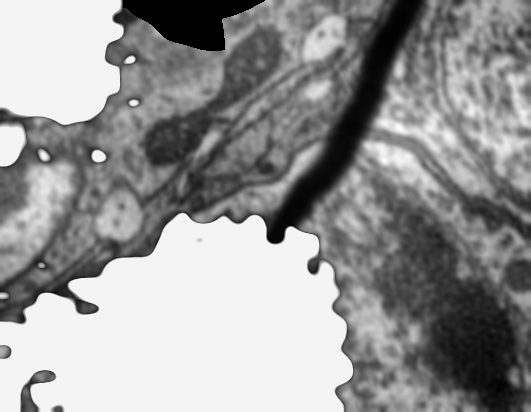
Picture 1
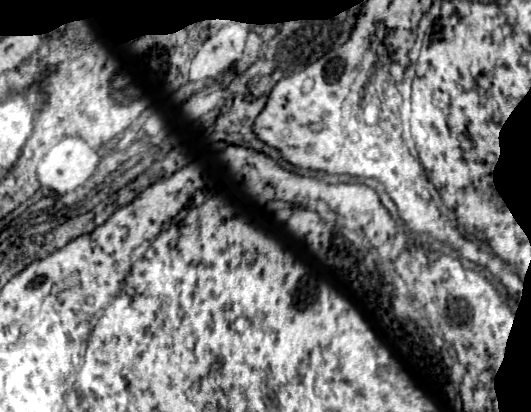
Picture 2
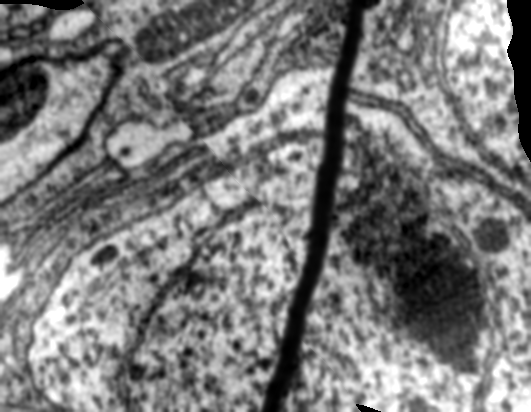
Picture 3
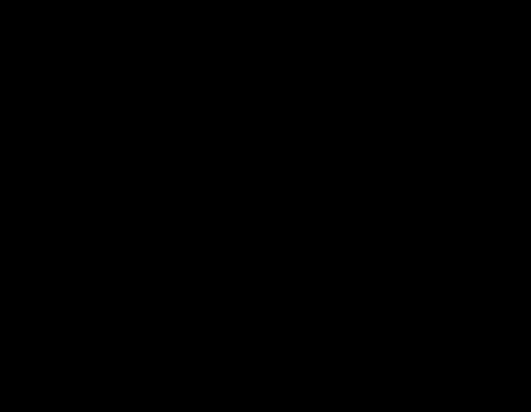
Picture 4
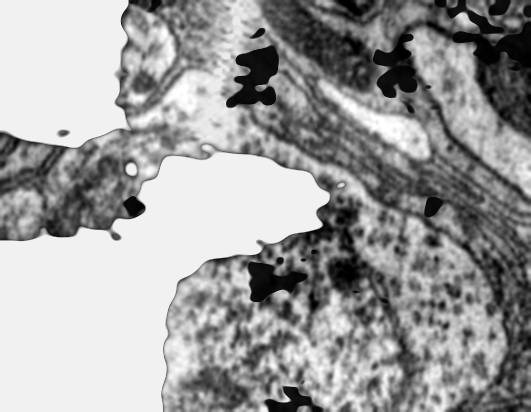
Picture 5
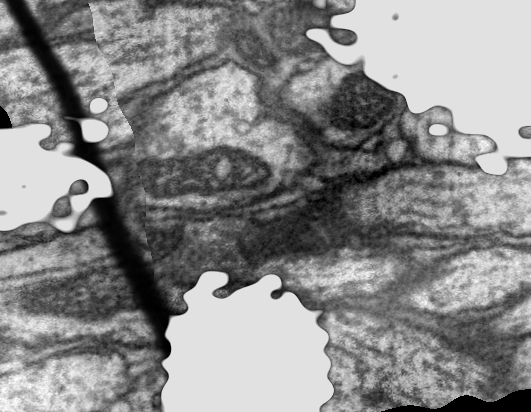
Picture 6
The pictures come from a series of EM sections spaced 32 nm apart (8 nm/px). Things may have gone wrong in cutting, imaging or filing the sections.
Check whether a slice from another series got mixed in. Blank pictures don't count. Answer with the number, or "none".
6

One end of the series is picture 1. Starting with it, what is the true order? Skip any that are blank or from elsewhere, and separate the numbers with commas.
1, 2, 3, 5

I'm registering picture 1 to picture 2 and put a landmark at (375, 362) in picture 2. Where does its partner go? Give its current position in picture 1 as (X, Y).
(403, 349)

